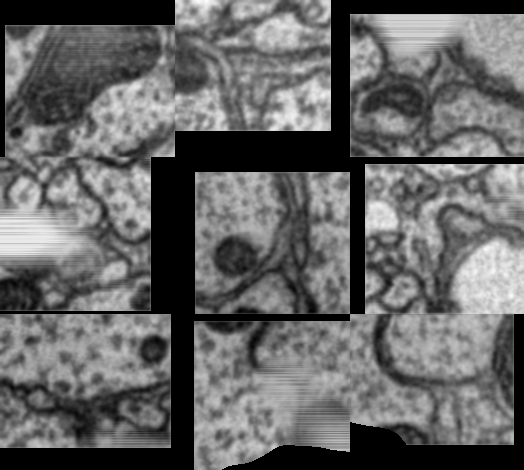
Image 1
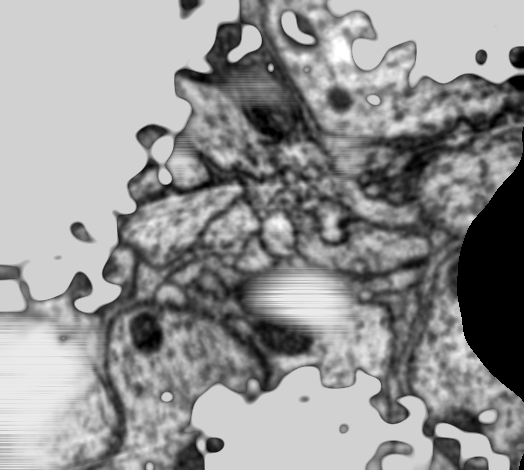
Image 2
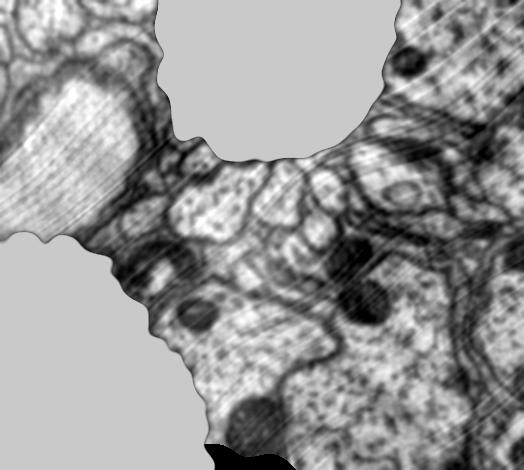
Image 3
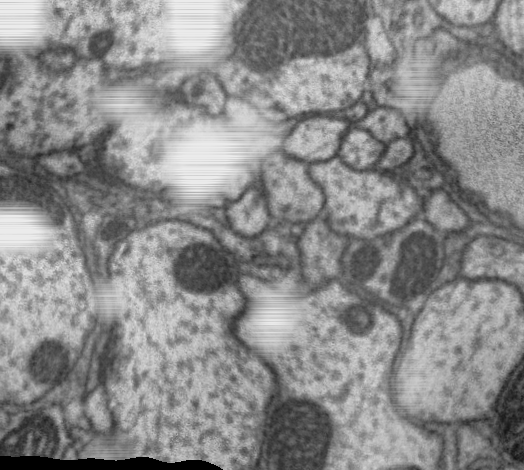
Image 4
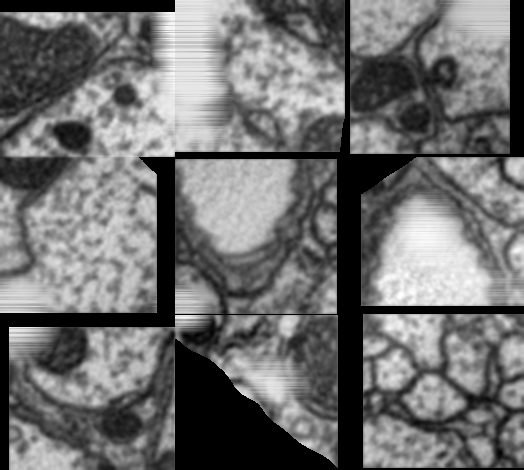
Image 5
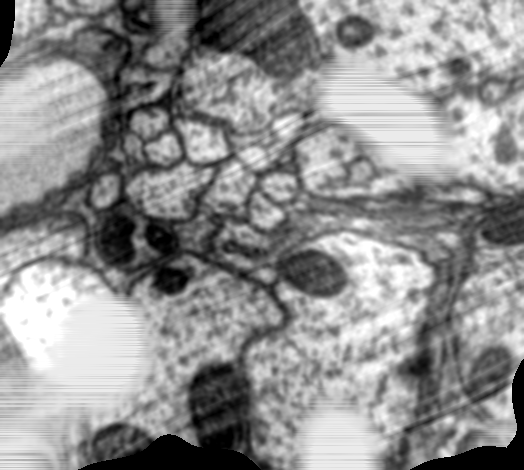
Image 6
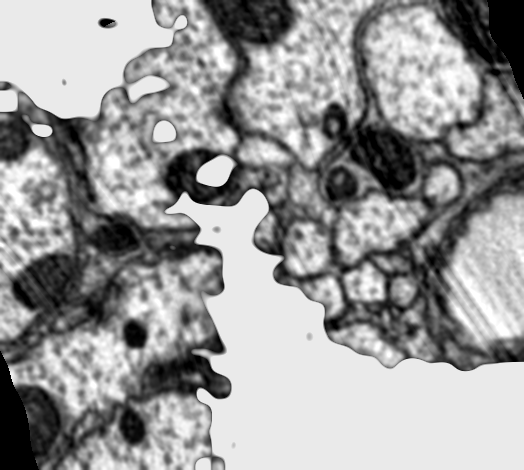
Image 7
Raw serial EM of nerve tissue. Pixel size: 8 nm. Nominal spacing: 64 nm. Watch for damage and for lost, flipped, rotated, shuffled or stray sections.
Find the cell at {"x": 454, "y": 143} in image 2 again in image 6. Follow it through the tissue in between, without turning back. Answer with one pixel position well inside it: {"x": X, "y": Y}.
{"x": 493, "y": 91}

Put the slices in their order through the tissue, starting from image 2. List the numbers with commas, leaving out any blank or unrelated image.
2, 1, 3, 6, 4, 5, 7

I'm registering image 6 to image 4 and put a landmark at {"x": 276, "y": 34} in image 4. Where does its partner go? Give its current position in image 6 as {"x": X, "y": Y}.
{"x": 273, "y": 36}

